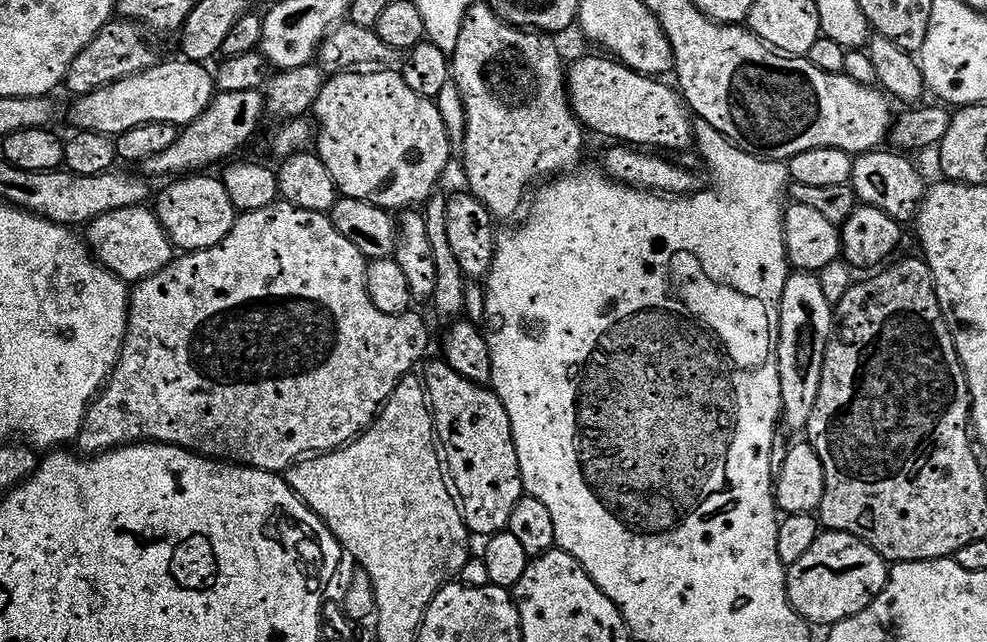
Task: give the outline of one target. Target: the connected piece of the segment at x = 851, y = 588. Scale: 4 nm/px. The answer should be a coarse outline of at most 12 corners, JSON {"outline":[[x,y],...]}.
{"outline":[[825,531],[787,573],[813,625],[872,608],[889,561],[852,532]]}

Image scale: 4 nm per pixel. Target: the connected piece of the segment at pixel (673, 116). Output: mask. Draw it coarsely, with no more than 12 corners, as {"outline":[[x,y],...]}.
{"outline":[[584,56],[568,100],[587,131],[680,152],[680,92],[619,60]]}

